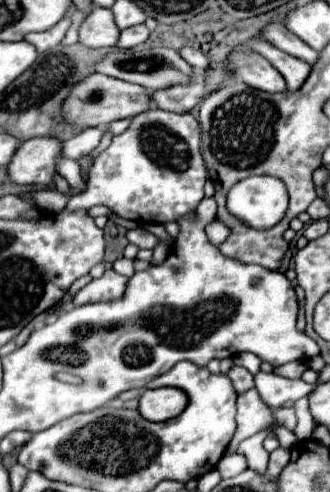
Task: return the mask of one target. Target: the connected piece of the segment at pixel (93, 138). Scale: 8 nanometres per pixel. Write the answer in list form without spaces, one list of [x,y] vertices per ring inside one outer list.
[[[87,128],[83,130],[81,134],[77,134],[75,138],[63,142],[61,146],[61,156],[63,158],[73,158],[73,160],[79,160],[83,156],[87,156],[101,140],[103,136],[103,130],[99,128]]]

